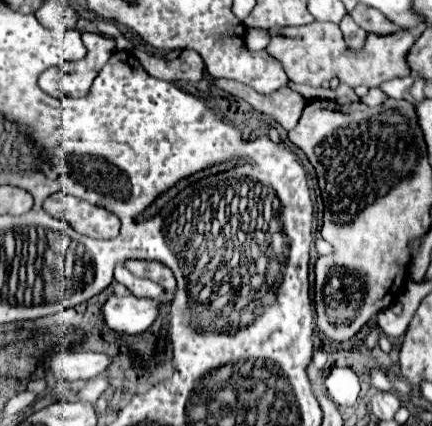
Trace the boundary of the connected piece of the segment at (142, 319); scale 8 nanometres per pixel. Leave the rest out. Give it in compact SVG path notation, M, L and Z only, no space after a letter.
M133 294L111 296L103 306L105 324L121 334L141 334L159 316L159 298L139 298Z

